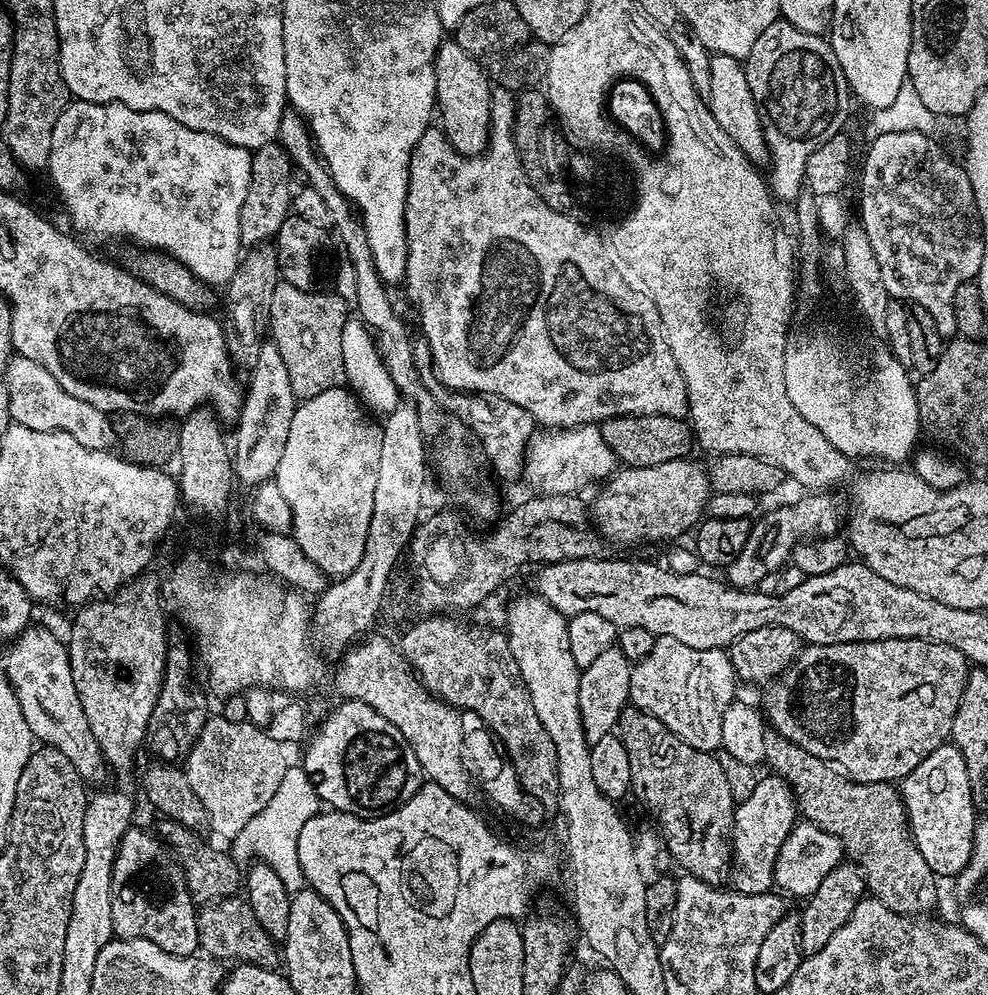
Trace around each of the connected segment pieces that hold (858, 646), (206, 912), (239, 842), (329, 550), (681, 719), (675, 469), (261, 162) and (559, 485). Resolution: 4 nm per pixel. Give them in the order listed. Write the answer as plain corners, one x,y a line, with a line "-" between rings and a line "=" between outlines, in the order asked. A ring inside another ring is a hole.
863,640
845,644
809,644
801,647
793,664
767,685
768,693
764,696
762,712
767,723
782,738
794,742
794,746
802,746
802,750
818,758
829,760
850,779
858,782
882,782
895,785
905,780
910,770
914,770
914,766
922,762
922,758
938,750
938,746
942,746
951,737
954,714
958,714
958,702
962,702
962,690
966,690
966,678
969,671
970,661
962,654
962,650
954,650
954,646
946,646
933,640
=
243,895
227,896
224,900
214,900
197,911
198,938
200,948
217,962
232,960
236,964
253,964
259,968
275,969
282,960
282,948
277,941
262,930
254,910
=
289,766
278,785
278,791
274,793
274,798
270,798
270,802
266,802
266,806
262,806
262,810
258,810
258,814
250,818
246,826
242,826
237,836
231,837
232,859
237,862
248,860
247,862
268,864
274,874
282,878
289,892
299,892
305,887
306,881
302,866
298,862
298,834
302,834
302,826
306,826
306,822
310,822
310,818
314,818
321,808
321,798
303,767
=
346,386
301,401
292,416
274,479
291,508
293,539
329,577
348,576
365,553
383,433
381,423
=
659,637
654,642
654,650
633,663
628,698
635,707
658,718
678,738
690,742
694,750
715,753
722,742
722,716
737,699
736,684
738,677
732,668
732,657
725,649
696,650
675,638
=
692,458
641,468
624,466
601,488
604,489
597,494
596,501
590,504
590,516
596,531
609,545
640,544
643,540
679,541
683,532
691,533
701,523
710,495
705,465
695,464
=
273,142
252,152
250,186
246,190
246,202
242,202
242,214
238,214
238,234
241,249
257,248
260,244
275,241
282,222
292,212
292,184
294,165
279,142
=
579,424
576,428
558,428
555,430
537,430
528,440
528,448
524,451
522,476
532,487
531,491
545,496
570,496
579,493
579,488
592,484
595,480
604,482
617,471
618,461
615,454
606,446
599,427
595,424

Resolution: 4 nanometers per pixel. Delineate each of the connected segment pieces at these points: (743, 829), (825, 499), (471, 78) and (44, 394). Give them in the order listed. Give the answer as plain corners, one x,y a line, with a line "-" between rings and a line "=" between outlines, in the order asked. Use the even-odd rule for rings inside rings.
775,774
761,775
753,794
736,804
732,827
732,863
730,865
730,888
733,892
760,896
774,888
775,860
782,844
798,823
798,809
788,787
=
804,494
801,500
784,504
762,516
753,523
750,538
746,538
742,554
738,554
736,561
726,569
727,583
733,588
752,590
763,585
760,583
768,575
780,572
789,563
794,546
799,544
802,538
832,538
839,533
836,531
839,528
841,531
842,528
842,512
840,516
840,508
832,494
=
455,38
441,43
434,61
434,74
438,124
444,137
458,150
458,154
480,155
488,146
488,135
492,129
493,81
472,55
458,46
=
15,355
8,361
4,379
7,382
10,400
9,419
13,423
27,426
32,430
66,432
87,449
107,451
113,447
116,439
109,415
88,402
67,394
66,390
58,385
57,379
38,362

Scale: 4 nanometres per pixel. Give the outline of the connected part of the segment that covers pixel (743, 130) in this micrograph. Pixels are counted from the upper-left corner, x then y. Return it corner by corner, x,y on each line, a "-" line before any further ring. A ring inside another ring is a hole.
730,54
710,55
710,98
707,100
710,114
714,114
714,122
726,130
726,134
746,154
746,158
757,166
769,163
768,138
766,120
760,107
754,102
754,94
750,94
750,82
746,82
746,70
738,58
730,58

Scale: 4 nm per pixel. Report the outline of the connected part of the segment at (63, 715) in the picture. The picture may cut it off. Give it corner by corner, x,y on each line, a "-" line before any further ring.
29,626
7,645
6,651
2,671
12,683
18,706
22,706
22,718
26,718
26,726
30,726
33,737
41,745
62,750
89,785
109,775
100,744
94,734
90,734
90,722
86,722
86,714
82,714
78,690
74,690
74,674
70,674
65,641
61,637
59,640
48,628

